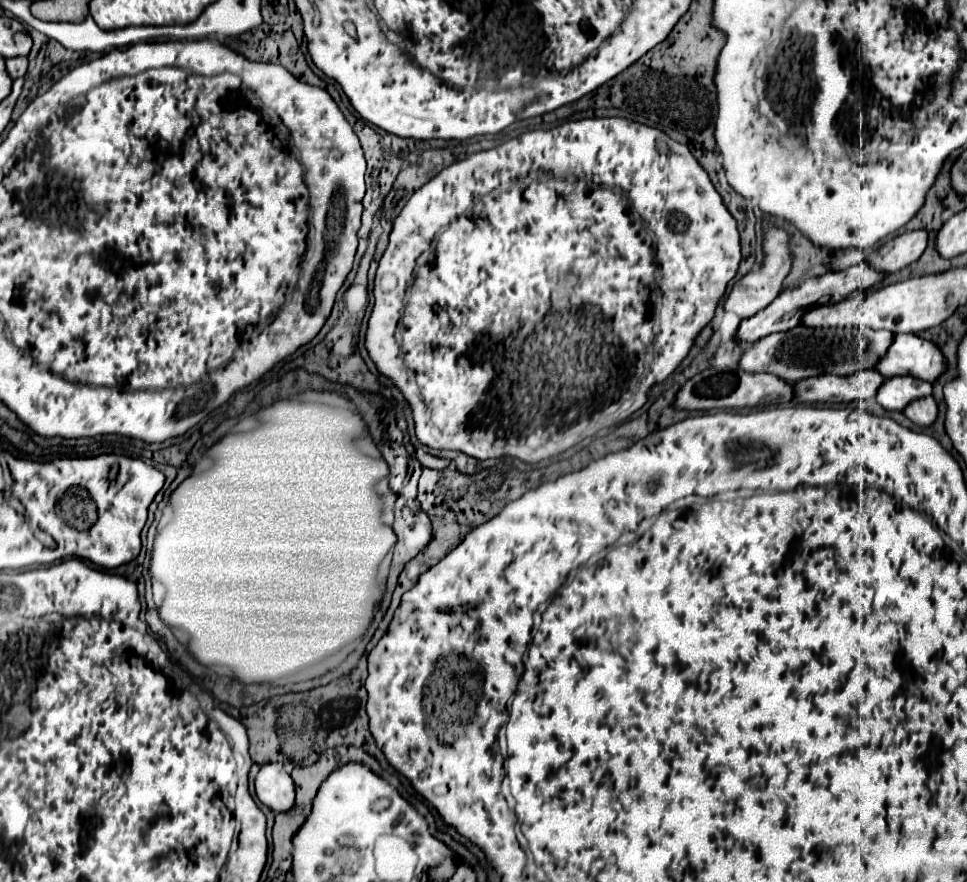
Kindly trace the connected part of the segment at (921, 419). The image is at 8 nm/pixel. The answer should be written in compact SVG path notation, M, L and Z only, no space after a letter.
M922 397L922 399L914 399L912 403L908 403L904 407L904 415L920 425L920 427L926 427L930 425L934 419L936 419L936 413L938 413L938 407L936 407L936 401L932 397Z

